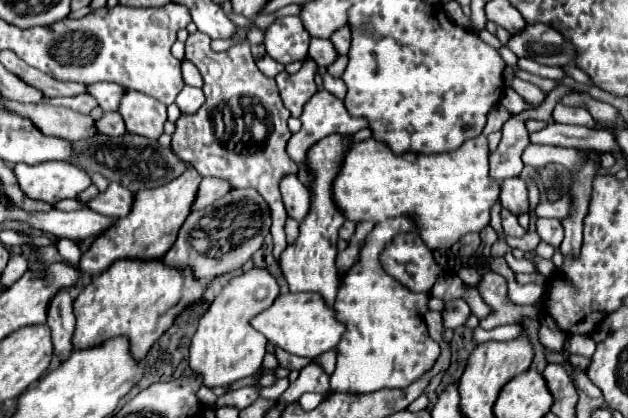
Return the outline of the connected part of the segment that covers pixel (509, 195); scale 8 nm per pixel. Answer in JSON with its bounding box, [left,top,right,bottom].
[500,177,530,215]

